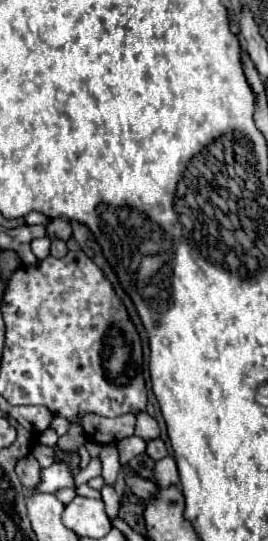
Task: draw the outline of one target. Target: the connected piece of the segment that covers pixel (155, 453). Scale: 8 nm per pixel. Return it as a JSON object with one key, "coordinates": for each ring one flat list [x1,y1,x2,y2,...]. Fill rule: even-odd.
{"coordinates":[[155,438,155,440,151,440,149,444,147,444,147,450,145,450,153,460,161,460,161,458,165,458,167,456,167,446,165,446,165,442,161,440,161,438]]}

